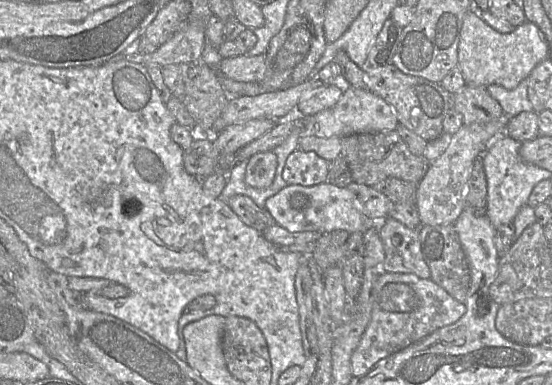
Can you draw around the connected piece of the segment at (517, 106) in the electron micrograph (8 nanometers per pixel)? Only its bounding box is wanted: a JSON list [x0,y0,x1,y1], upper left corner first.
[486,78,534,117]

